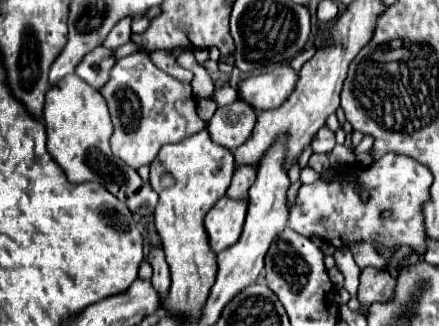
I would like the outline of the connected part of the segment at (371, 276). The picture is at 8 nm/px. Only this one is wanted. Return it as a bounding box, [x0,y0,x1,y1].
[357,267,395,309]

